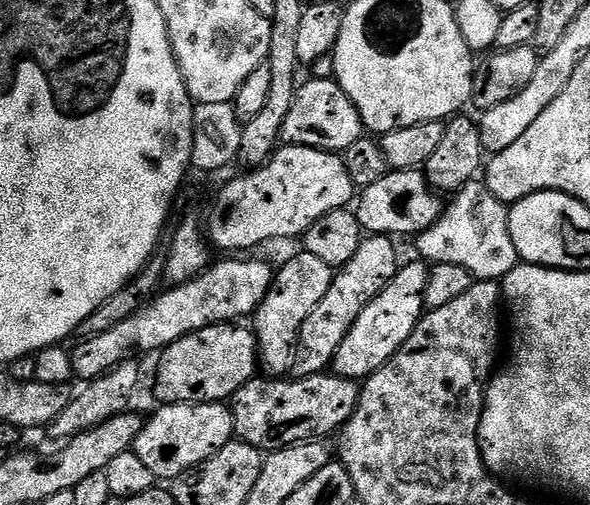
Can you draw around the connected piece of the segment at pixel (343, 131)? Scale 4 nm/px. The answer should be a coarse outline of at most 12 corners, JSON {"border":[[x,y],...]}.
{"border":[[337,79],[294,95],[281,142],[335,153],[364,135]]}

